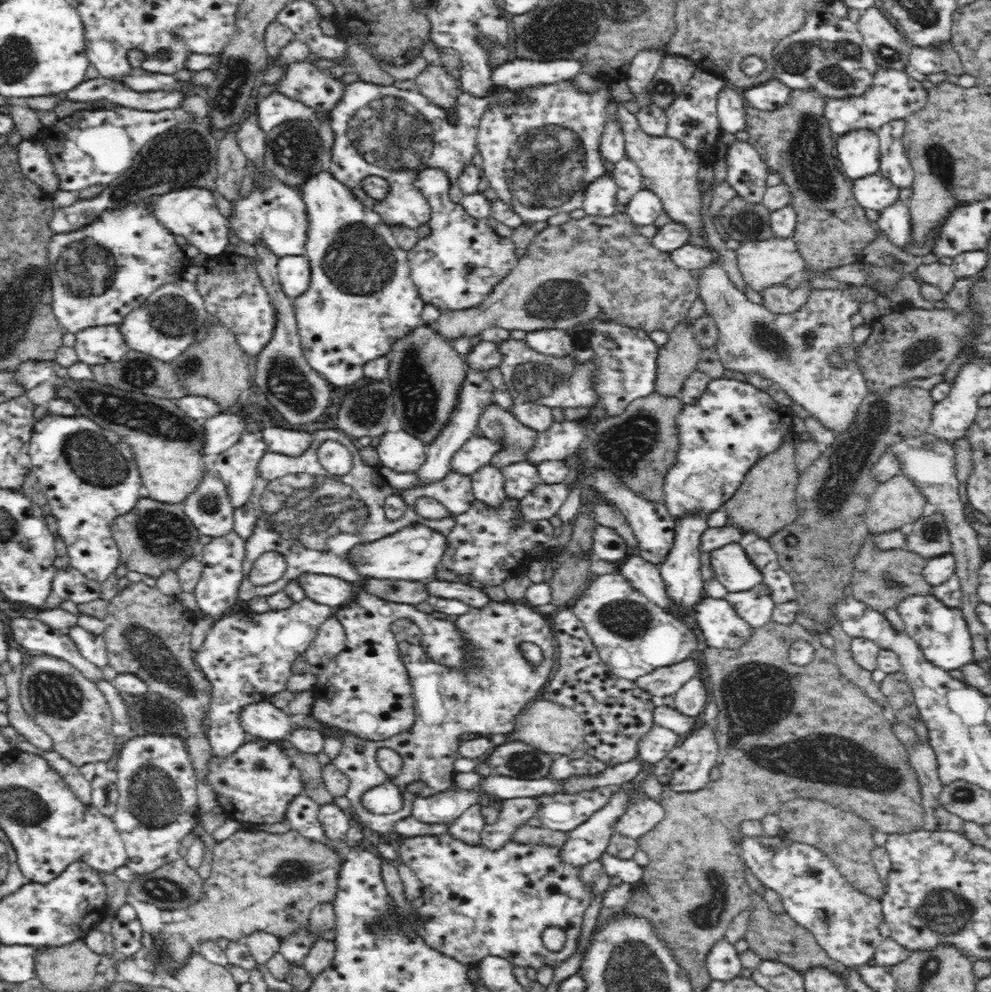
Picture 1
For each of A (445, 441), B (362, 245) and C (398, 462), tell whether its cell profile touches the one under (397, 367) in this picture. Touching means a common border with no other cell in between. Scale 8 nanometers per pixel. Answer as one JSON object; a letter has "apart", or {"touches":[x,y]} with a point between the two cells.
{"A":{"touches":[452,408]},"B":{"touches":[400,336]},"C":{"touches":[414,435]}}

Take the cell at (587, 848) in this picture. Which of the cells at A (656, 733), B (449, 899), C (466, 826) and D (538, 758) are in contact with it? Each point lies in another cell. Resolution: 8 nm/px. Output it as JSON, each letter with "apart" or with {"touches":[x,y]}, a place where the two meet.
{"A":"apart","B":{"touches":[564,863]},"C":"apart","D":"apart"}

